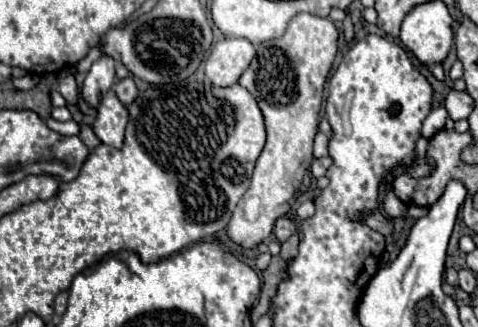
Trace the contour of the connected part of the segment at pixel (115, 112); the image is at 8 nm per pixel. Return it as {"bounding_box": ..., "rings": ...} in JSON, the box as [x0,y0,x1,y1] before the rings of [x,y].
{"bounding_box":[93,91,129,149],"rings":[[[115,91],[107,93],[97,109],[97,119],[93,123],[93,131],[97,133],[97,137],[105,145],[121,149],[127,123],[129,123],[129,113],[123,107],[123,103],[117,99]]]}

